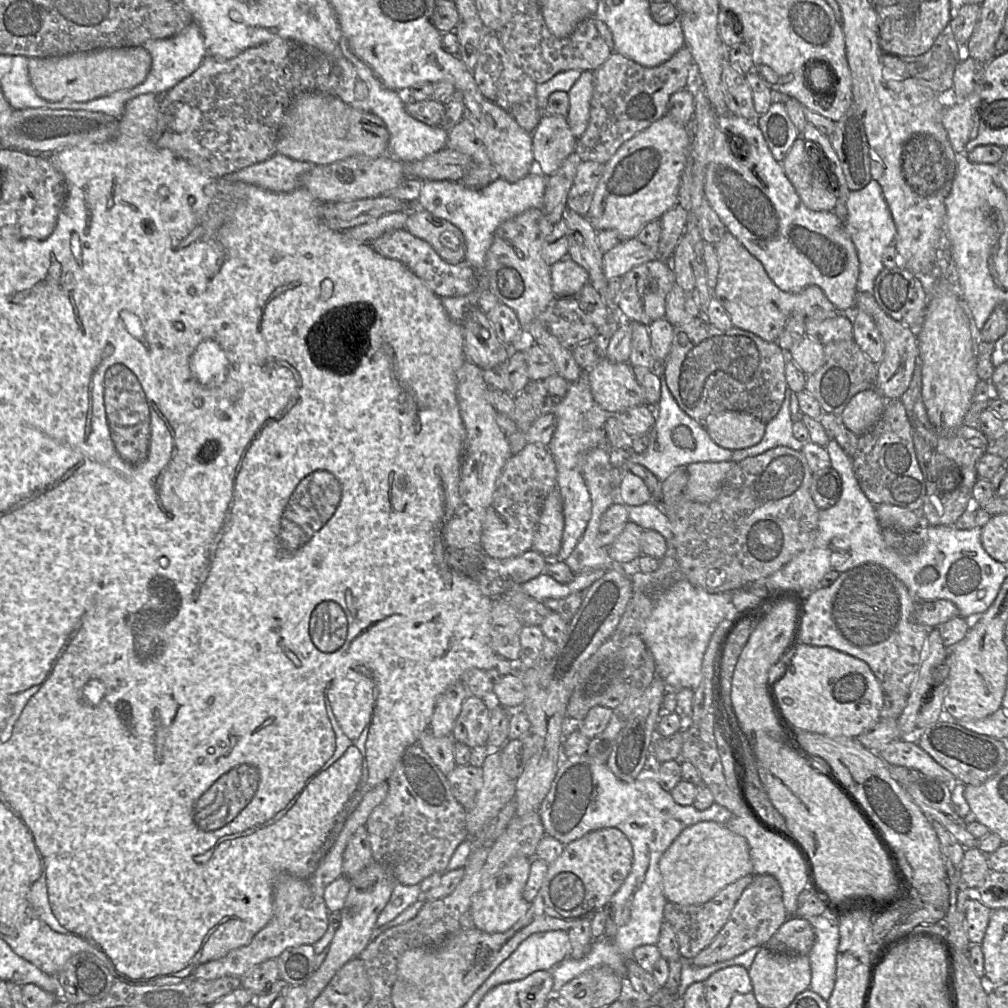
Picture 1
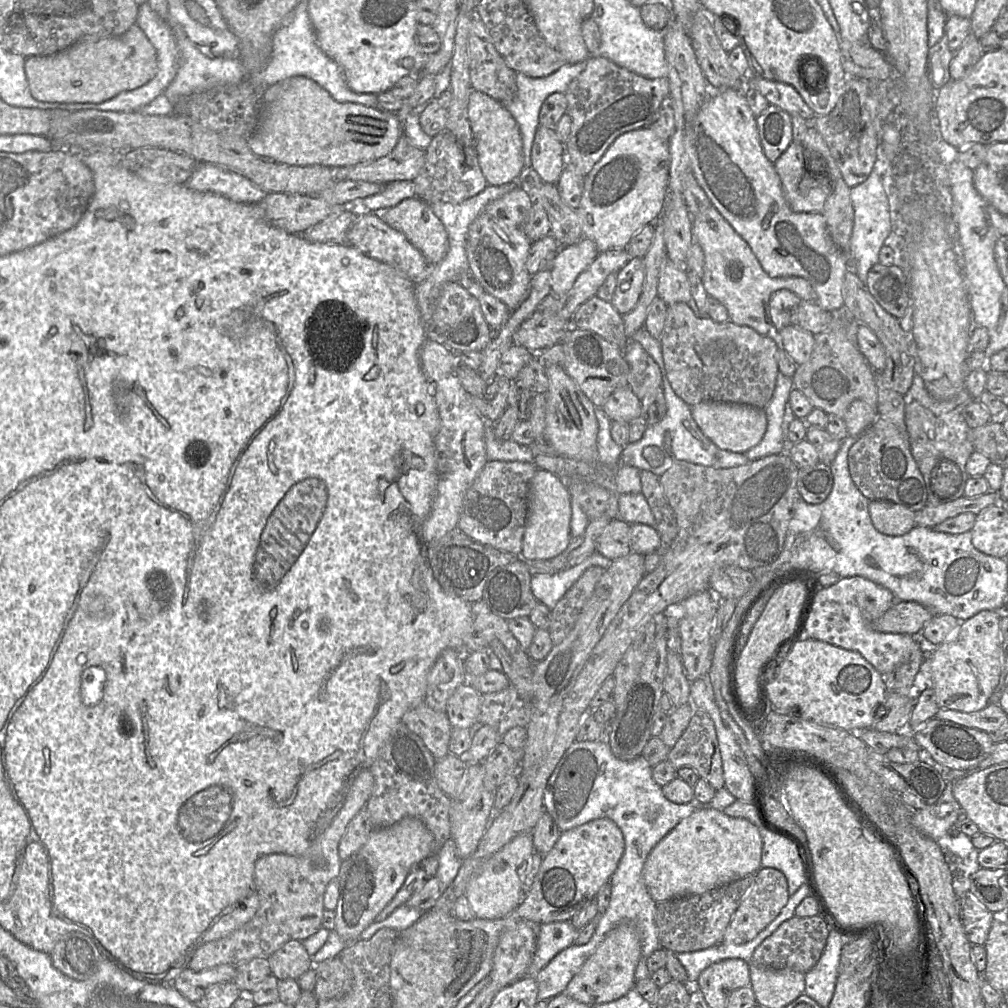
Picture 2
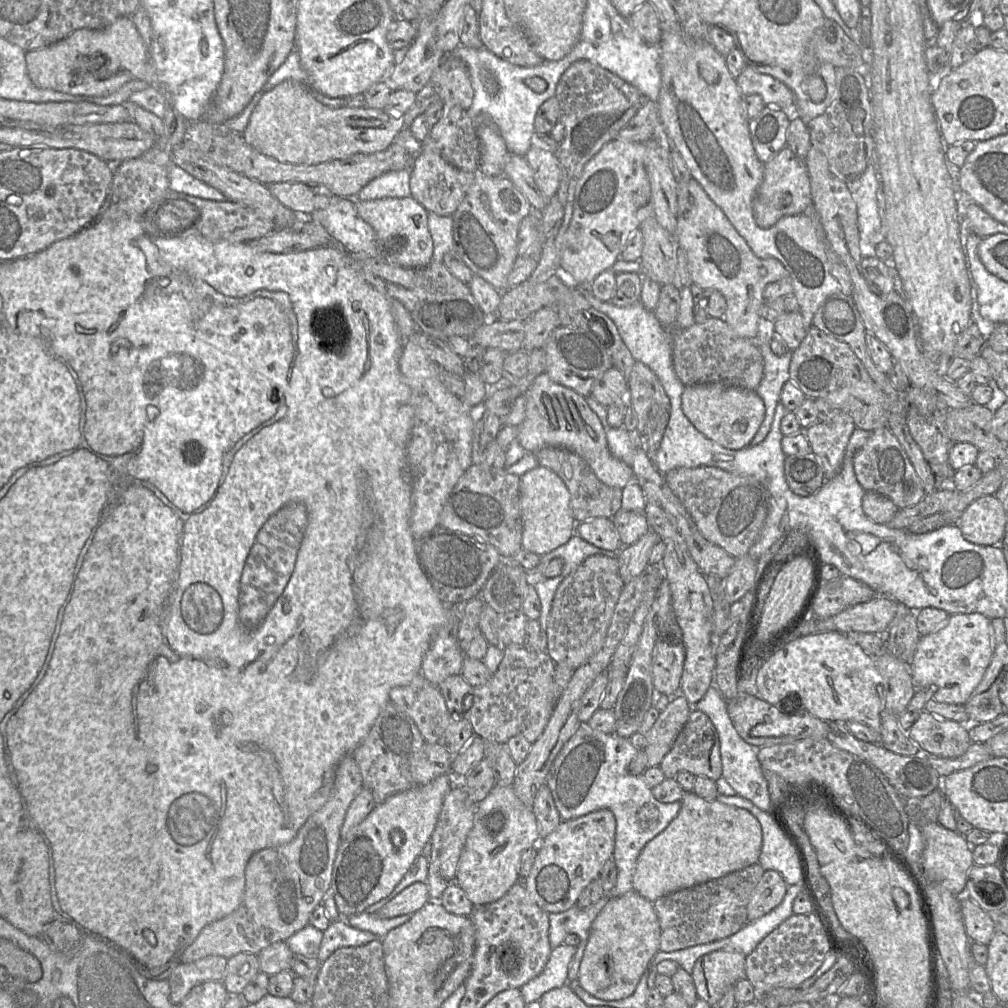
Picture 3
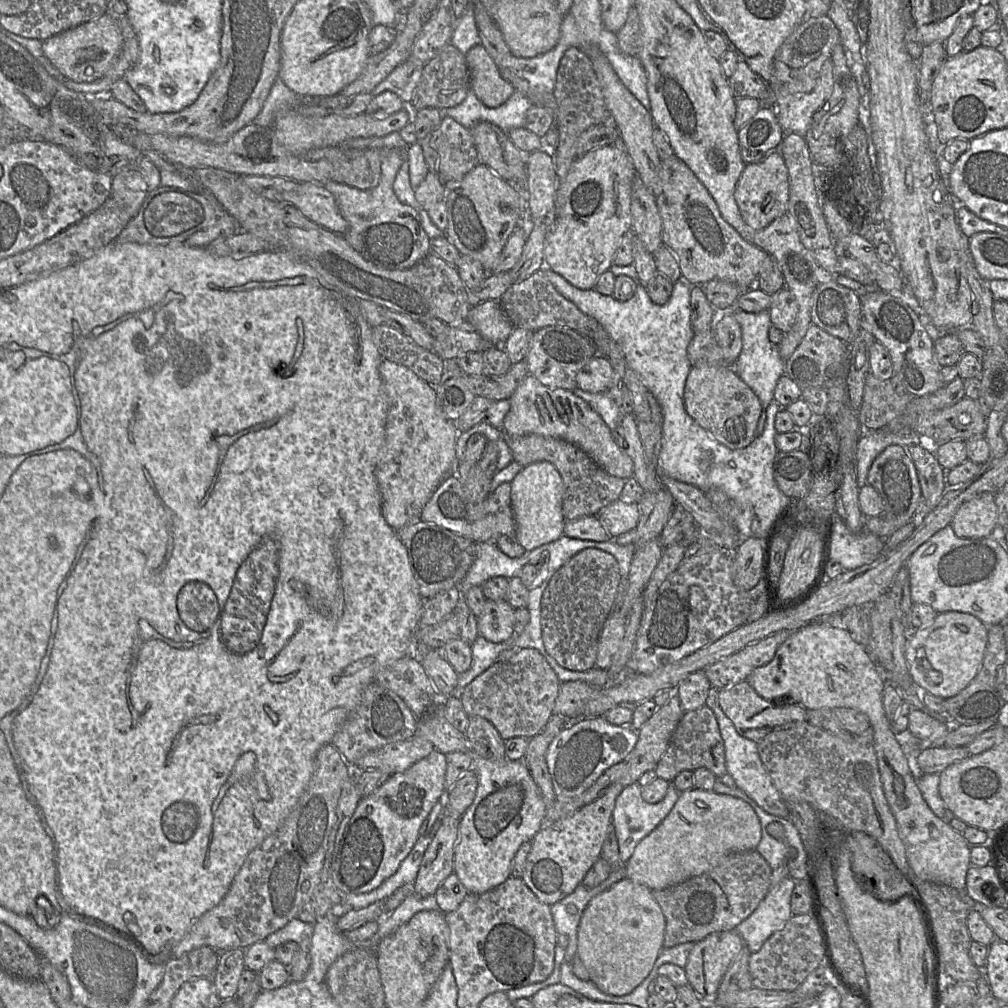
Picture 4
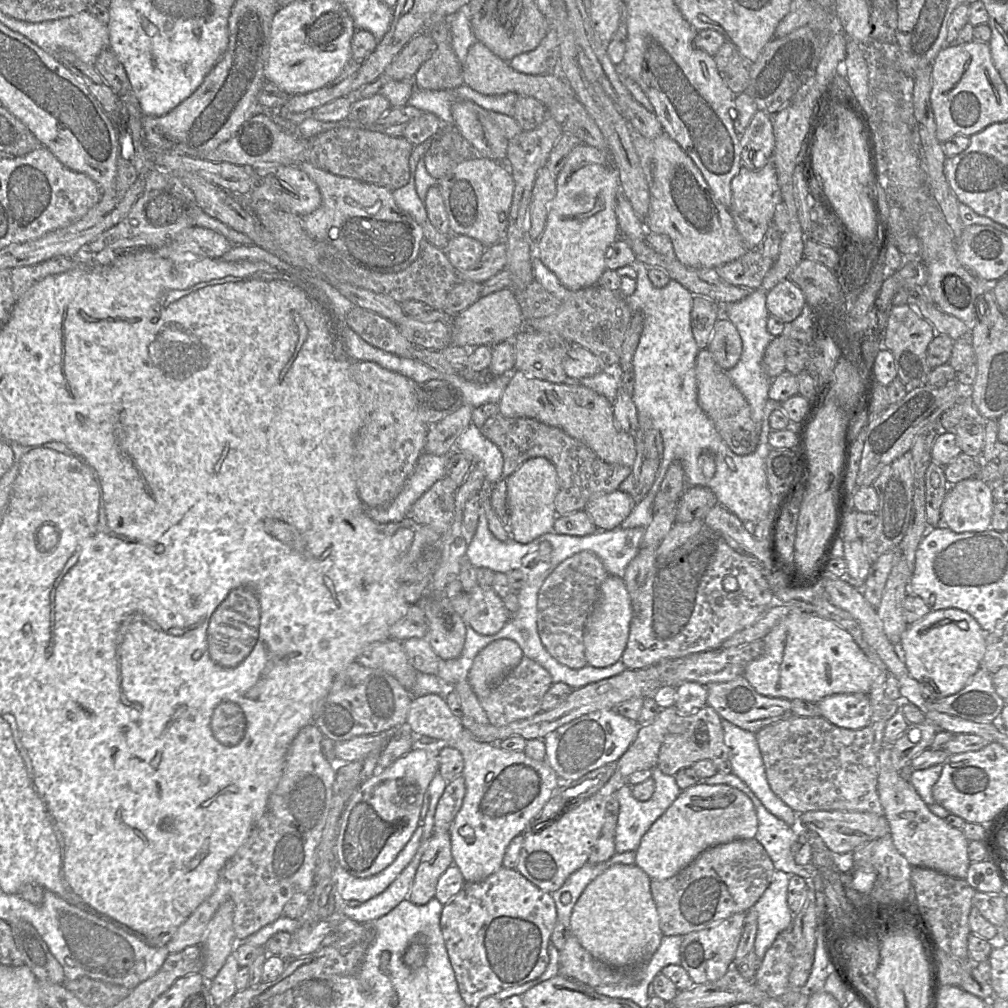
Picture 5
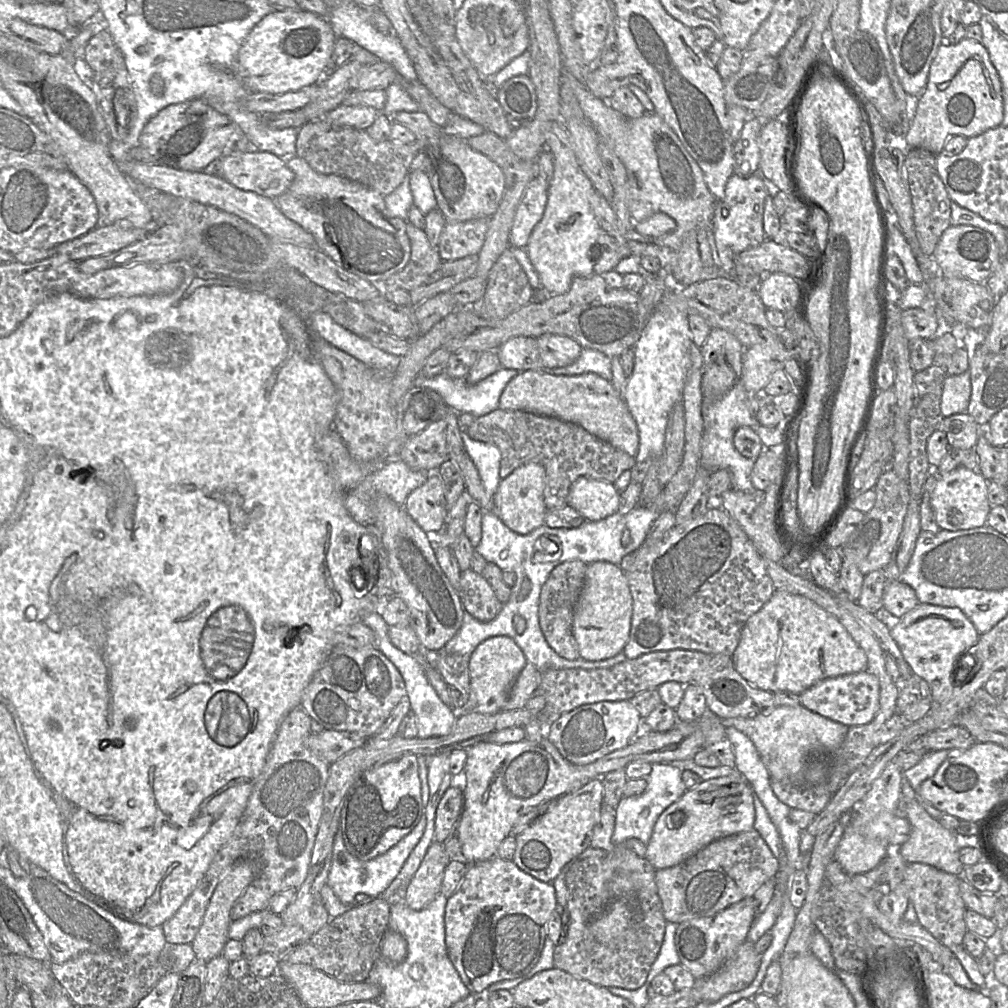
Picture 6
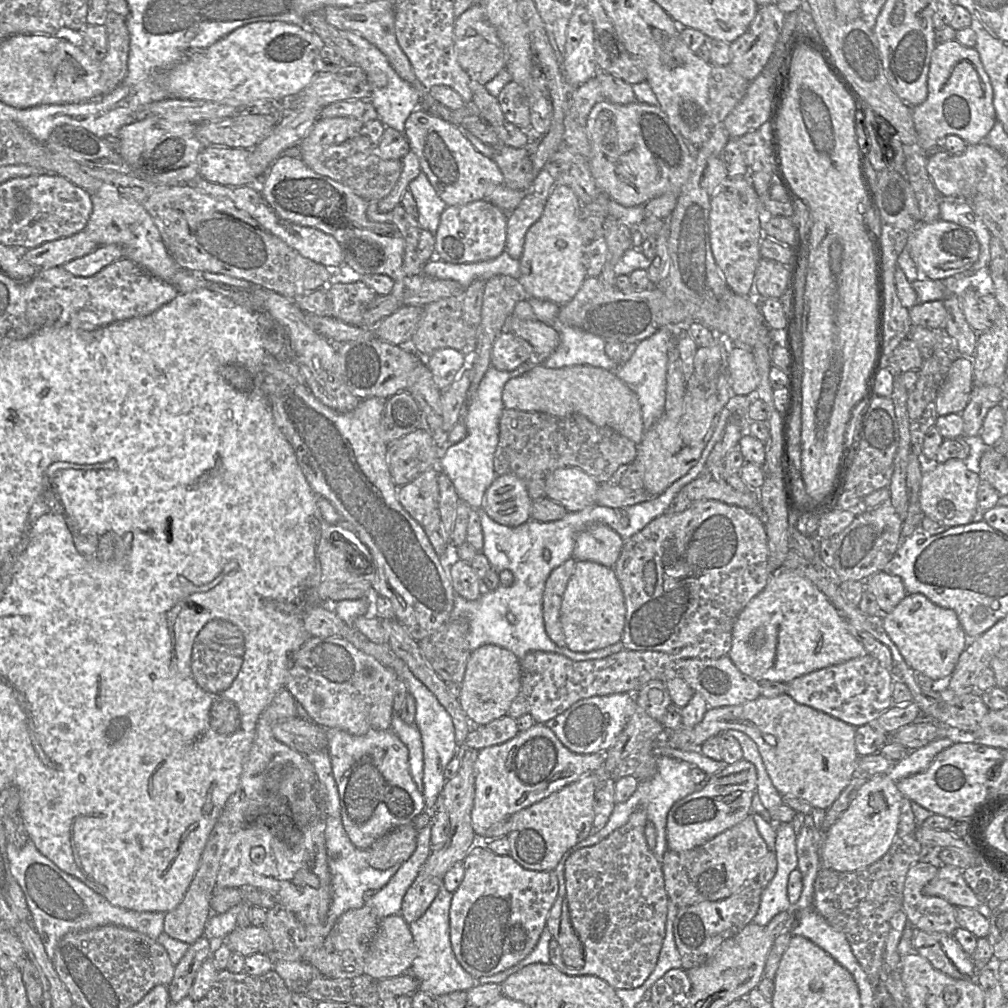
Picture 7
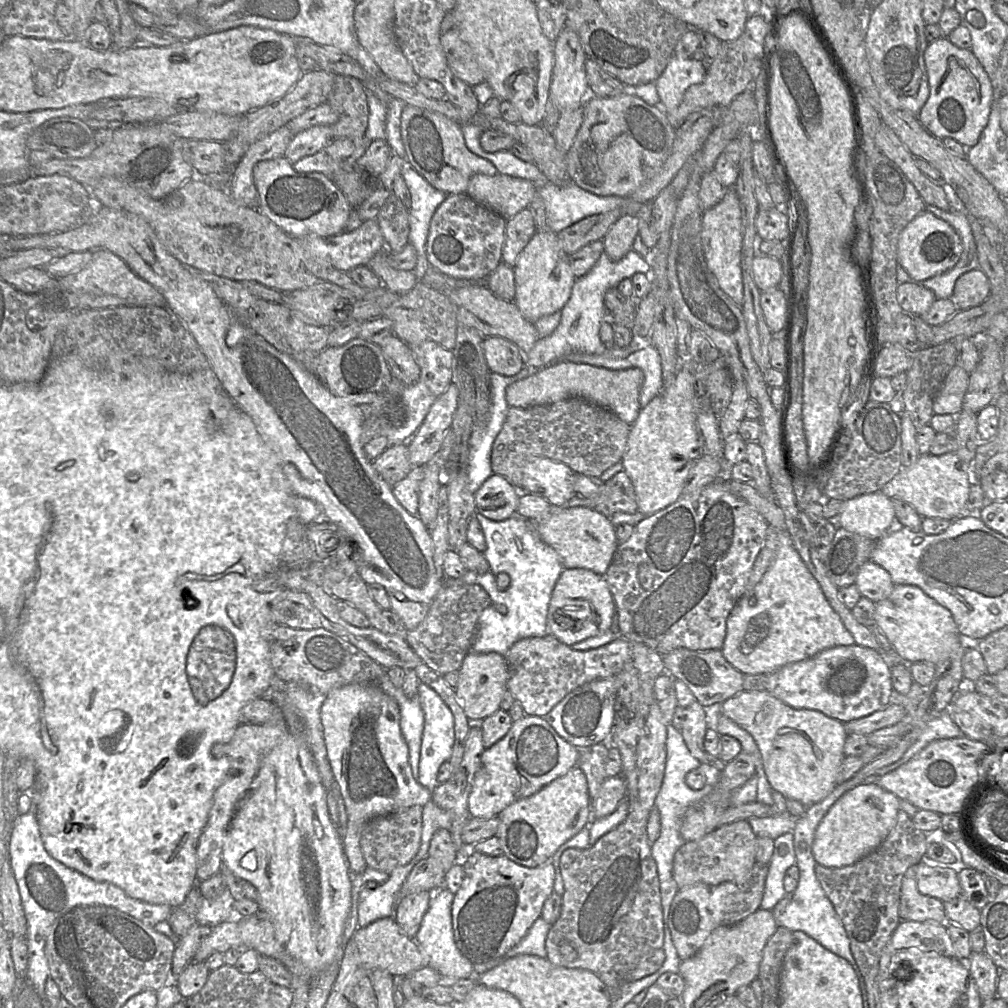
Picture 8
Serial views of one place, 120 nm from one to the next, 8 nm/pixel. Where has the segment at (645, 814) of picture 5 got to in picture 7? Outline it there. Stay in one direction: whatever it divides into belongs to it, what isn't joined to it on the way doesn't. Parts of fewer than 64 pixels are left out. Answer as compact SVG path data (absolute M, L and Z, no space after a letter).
M664 755L658 756L656 774L652 778L640 782L636 791L627 801L615 805L615 808L613 809L613 812L606 825L596 833L598 834L599 840L604 840L613 831L625 825L628 822L630 815L634 811L636 811L638 808L643 808L647 814L647 821L653 823L656 829L656 847L653 850L653 854L661 863L664 854L668 850L666 825L667 815L671 807L677 801L696 791L702 790L710 778L710 776L706 774L706 778L700 784L695 785L689 777L691 768L691 765L685 761Z

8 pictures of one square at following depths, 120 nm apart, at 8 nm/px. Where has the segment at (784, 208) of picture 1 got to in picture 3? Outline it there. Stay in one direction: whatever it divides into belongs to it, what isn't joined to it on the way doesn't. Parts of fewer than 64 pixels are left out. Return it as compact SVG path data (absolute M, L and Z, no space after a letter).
M661 33L658 49L661 88L656 102L660 124L673 149L682 157L692 178L724 213L755 256L761 259L775 258L787 270L803 324L809 329L813 326L813 317L821 303L829 296L841 292L841 287L830 272L825 243L820 240L810 217L804 214L784 216L769 228L761 228L756 224L752 205L763 180L763 164L757 158L751 142L750 120L746 115L744 96L726 66L725 57L708 40L690 40L684 33Z

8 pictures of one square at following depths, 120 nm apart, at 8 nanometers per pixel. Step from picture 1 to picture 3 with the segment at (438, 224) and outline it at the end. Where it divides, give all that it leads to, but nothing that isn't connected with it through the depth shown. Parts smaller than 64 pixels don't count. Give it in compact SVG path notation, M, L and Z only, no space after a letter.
M413 197L355 199L355 204L358 215L374 230L383 259L402 268L422 268L432 262L433 242L428 229L428 211Z

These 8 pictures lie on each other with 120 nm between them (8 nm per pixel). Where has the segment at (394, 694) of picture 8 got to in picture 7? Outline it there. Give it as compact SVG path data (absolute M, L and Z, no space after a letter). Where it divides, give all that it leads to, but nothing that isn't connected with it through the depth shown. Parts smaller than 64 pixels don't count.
M394 712L392 715L391 729L409 750L413 777L418 790L423 795L424 752L421 733L416 724L410 725L405 723L399 714L395 714Z

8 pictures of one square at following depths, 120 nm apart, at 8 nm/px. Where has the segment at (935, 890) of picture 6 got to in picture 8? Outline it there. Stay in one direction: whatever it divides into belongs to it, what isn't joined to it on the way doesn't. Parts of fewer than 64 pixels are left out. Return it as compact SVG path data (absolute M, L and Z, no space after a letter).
M916 865L908 868L902 879L900 921L924 922L928 920L946 923L944 903L936 898L922 895L917 889Z

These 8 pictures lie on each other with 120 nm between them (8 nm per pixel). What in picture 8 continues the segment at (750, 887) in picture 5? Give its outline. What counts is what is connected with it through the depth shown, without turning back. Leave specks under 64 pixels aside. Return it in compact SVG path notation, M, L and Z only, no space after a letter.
M738 820L719 826L699 840L684 843L673 861L673 878L678 888L698 883L714 886L744 877L756 863L756 841L748 820Z

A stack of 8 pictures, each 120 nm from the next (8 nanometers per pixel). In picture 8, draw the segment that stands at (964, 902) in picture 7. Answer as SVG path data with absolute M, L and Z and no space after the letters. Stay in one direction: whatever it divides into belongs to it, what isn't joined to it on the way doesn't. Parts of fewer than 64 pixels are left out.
M916 865L916 882L918 891L946 902L961 896L961 887L955 868L943 865Z

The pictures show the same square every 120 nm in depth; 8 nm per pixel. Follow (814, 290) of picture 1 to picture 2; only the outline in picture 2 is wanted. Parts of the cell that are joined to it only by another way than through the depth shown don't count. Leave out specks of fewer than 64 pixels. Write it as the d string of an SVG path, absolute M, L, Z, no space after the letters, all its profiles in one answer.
M713 205L692 216L691 239L693 237L704 254L701 277L703 287L709 296L726 308L729 320L734 324L747 326L758 334L767 336L772 327L768 310L772 293L785 289L796 294L801 300L815 300L813 287L806 279L794 276L772 278L767 275L749 245Z

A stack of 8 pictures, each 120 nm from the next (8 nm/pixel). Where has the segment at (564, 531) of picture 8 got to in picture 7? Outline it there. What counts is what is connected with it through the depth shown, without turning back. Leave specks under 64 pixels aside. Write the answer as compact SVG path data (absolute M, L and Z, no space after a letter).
M594 523L577 535L572 558L613 568L622 547L623 539L616 531L608 525Z

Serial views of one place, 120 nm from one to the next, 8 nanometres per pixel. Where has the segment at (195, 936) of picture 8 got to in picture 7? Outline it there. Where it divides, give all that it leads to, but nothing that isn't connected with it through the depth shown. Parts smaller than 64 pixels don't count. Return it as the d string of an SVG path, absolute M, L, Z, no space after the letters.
M205 935L189 946L179 963L175 965L174 977L168 985L171 1001L178 1002L189 995L201 965L210 956L210 940Z

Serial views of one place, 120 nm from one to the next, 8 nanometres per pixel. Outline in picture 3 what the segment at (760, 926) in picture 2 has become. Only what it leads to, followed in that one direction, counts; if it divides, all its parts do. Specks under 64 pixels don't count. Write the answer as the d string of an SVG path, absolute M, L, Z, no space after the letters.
M766 870L747 906L747 921L754 921L776 908L784 899L788 885L775 870Z

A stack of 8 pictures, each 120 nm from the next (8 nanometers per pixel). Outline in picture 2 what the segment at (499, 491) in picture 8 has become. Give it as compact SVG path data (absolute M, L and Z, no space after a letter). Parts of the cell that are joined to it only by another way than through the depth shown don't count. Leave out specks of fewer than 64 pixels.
M538 469L529 488L528 514L521 556L526 561L550 560L561 554L571 541L571 496L563 481L555 474Z

